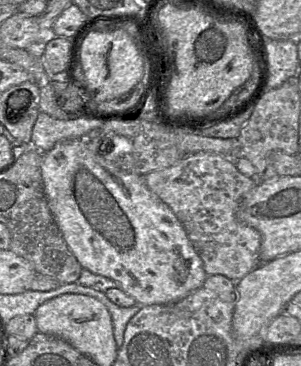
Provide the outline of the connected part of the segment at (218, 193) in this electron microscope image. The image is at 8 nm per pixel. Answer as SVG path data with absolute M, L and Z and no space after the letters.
M198 152L185 156L173 166L146 174L144 181L181 222L207 275L240 280L258 266L261 234L236 218L242 199L257 180L241 174L233 159Z

